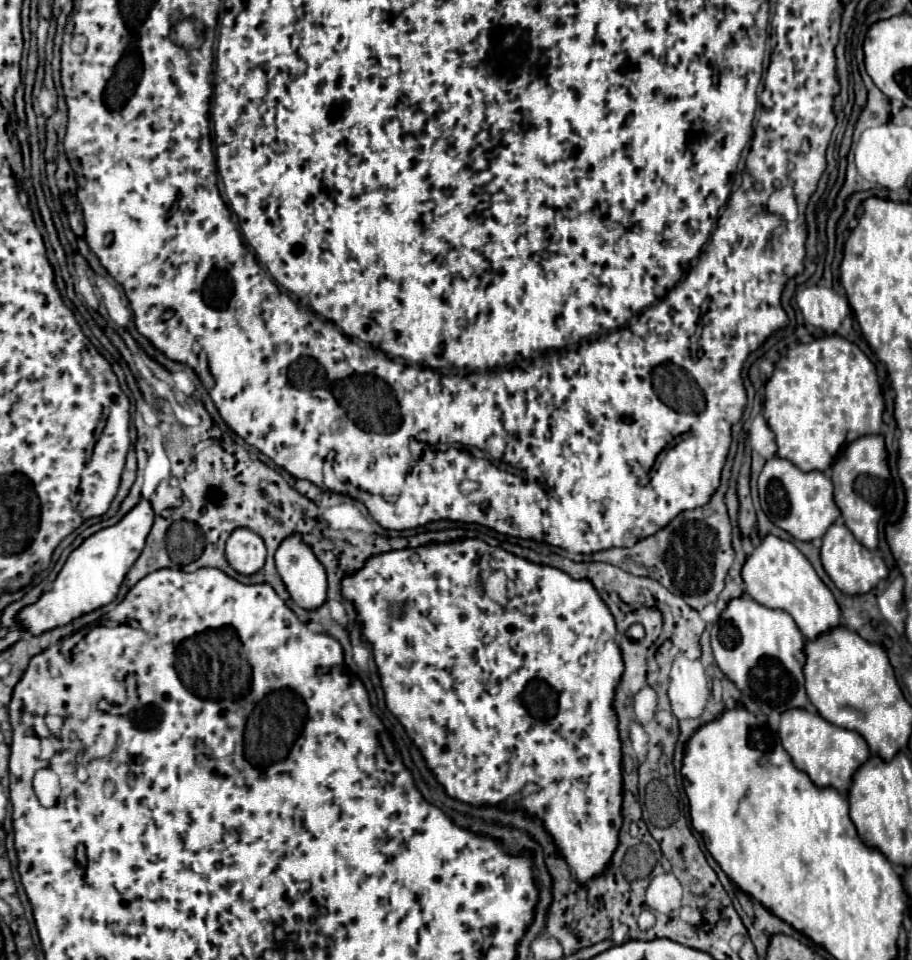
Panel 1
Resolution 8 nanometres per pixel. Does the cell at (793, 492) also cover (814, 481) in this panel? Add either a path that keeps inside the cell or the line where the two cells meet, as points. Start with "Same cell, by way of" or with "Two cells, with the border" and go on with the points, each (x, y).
Same cell, by way of (806, 490)

